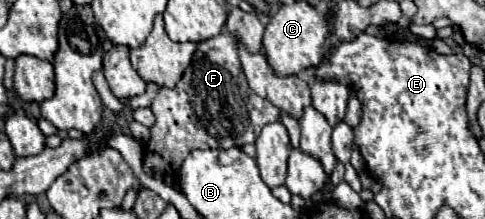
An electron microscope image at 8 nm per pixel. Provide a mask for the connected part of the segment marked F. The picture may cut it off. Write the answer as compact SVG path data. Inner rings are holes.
M229 33L199 43L181 81L175 89L161 87L151 111L157 121L151 127L149 141L143 145L143 171L151 177L163 173L173 183L179 181L181 163L193 149L229 149L255 143L263 125L281 117L275 105L249 89L239 63L235 37Z

